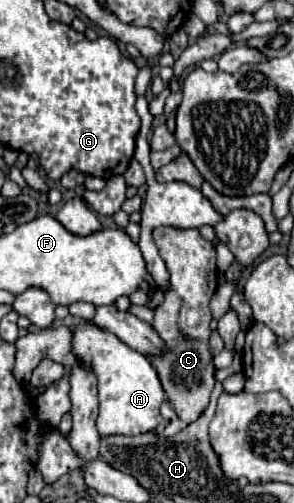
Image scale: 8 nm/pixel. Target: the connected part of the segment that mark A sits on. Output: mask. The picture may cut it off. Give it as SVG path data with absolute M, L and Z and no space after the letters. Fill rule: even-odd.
M80 322L72 328L72 354L80 362L82 368L88 368L98 378L98 400L100 400L100 414L96 420L100 436L138 436L144 432L156 430L156 426L162 422L160 416L160 404L164 402L164 388L156 374L154 364L140 352L128 348L120 338L114 334L100 330L92 322Z

